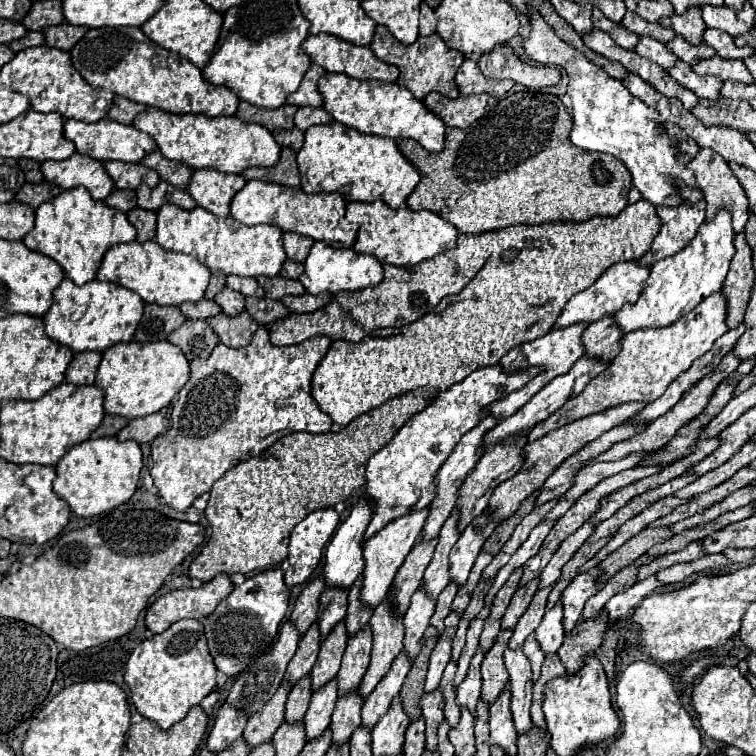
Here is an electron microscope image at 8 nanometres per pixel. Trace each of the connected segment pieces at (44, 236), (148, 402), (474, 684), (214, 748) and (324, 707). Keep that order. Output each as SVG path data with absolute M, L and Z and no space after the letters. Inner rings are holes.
M79 186L59 194L57 198L43 202L35 212L35 228L25 236L25 246L53 258L67 278L75 284L85 284L95 278L103 254L119 242L135 240L137 232L127 216L119 210L107 208L107 204L93 200L87 188Z
M133 340L115 344L103 352L95 384L99 382L105 392L105 412L133 420L147 414L155 414L165 408L175 398L175 394L187 384L189 378L189 360L183 356L181 348L175 348L175 344L169 342L141 344Z
M477 648L475 656L471 658L471 666L467 672L467 678L459 684L457 688L457 704L461 708L467 708L473 716L475 716L475 706L479 702L479 694L481 694L481 660L485 658L485 652L481 648Z
M223 704L221 710L217 712L213 730L209 732L207 748L213 754L219 754L225 748L229 748L243 734L245 722L247 722L247 716L243 716L243 712L235 710L231 704Z
M335 680L327 682L321 690L313 692L311 696L311 702L309 702L309 710L305 714L305 734L307 734L307 740L315 740L319 738L329 722L331 722L331 712L335 708L335 702L337 702L337 684Z

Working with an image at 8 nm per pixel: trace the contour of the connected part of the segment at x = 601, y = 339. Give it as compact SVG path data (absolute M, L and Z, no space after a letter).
M605 316L595 324L589 324L581 336L587 356L599 356L599 360L611 360L619 352L621 332L613 316Z

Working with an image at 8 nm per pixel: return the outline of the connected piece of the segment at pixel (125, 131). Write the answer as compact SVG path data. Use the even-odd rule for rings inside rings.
M103 118L99 122L87 124L81 120L67 120L63 134L67 140L71 140L77 148L79 154L87 154L91 158L97 160L121 160L121 162L141 162L143 156L147 156L149 152L153 152L157 148L155 140L151 140L151 136L139 132L133 126L125 126L119 122L113 122L109 118Z

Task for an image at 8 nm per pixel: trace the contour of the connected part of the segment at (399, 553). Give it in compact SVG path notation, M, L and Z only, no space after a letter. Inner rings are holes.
M427 508L401 516L397 520L393 520L391 524L387 524L383 528L383 532L377 532L371 540L365 542L363 546L363 558L365 558L365 568L363 568L363 588L361 588L361 602L367 604L369 608L377 608L379 602L383 602L383 598L387 596L389 588L391 588L391 580L395 578L395 572L401 568L401 564L405 562L405 556L409 554L409 550L413 548L423 524L427 518Z

